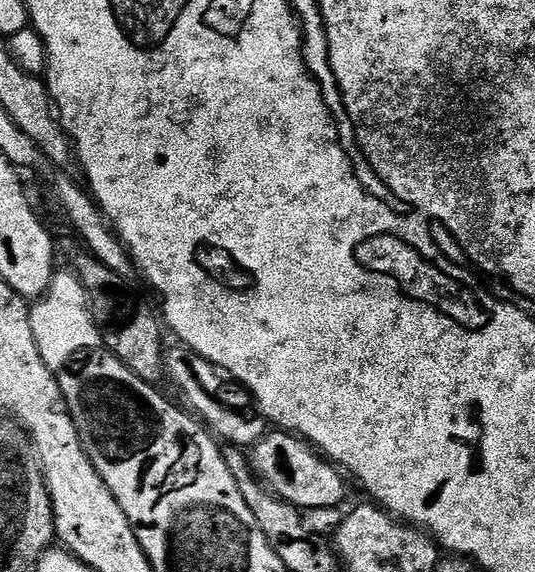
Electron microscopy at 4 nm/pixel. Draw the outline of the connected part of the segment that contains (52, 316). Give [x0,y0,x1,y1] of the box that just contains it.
[30,268,102,372]

